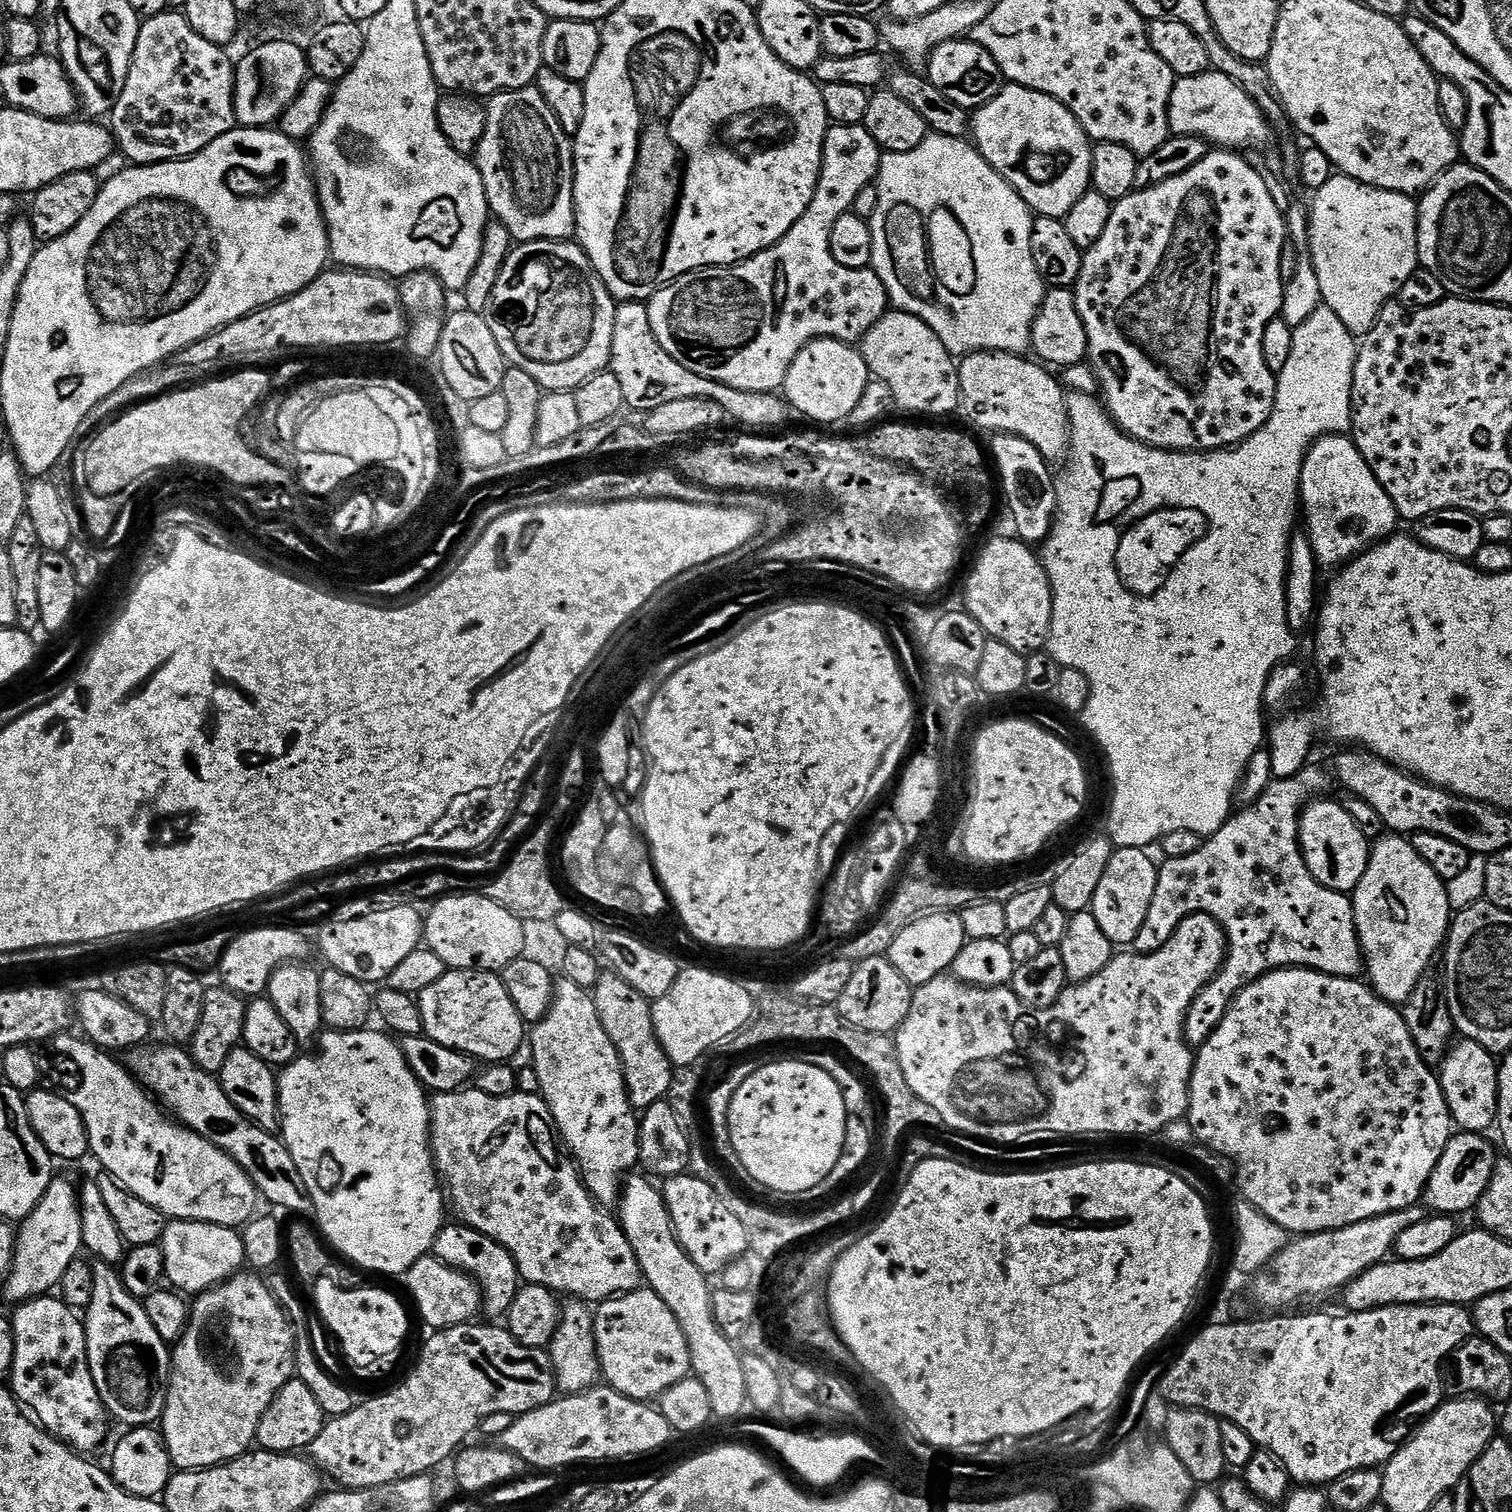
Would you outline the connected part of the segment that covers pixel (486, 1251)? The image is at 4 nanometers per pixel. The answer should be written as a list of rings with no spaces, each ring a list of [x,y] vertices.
[[[459,1222],[451,1224],[440,1229],[432,1244],[431,1255],[441,1260],[446,1266],[456,1268],[459,1272],[465,1272],[479,1284],[482,1312],[485,1317],[507,1317],[516,1293],[522,1287],[520,1272],[516,1269],[514,1258],[501,1244],[494,1242],[494,1238],[486,1238],[486,1234],[474,1230],[466,1224]]]

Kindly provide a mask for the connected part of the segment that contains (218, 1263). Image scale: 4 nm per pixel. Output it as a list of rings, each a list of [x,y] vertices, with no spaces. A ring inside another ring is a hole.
[[[172,1220],[165,1226],[162,1249],[164,1276],[173,1289],[181,1293],[199,1294],[223,1284],[245,1267],[244,1237],[235,1228],[207,1224],[197,1220]],[[181,1288],[181,1289],[180,1289]]]

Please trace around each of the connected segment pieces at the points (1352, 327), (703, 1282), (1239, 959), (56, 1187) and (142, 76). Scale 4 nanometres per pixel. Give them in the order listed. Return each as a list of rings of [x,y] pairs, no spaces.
[[[1334,174],[1326,186],[1315,189],[1313,196],[1316,197],[1310,201],[1308,217],[1309,250],[1312,251],[1314,270],[1321,286],[1323,307],[1334,310],[1334,314],[1342,318],[1342,326],[1346,326],[1352,336],[1363,338],[1376,325],[1385,304],[1399,293],[1402,282],[1406,282],[1419,265],[1417,201],[1401,192],[1366,186],[1343,174]]]
[[[629,1175],[622,1188],[618,1201],[620,1225],[624,1227],[626,1238],[630,1238],[630,1246],[634,1246],[643,1283],[658,1298],[662,1298],[666,1306],[670,1306],[670,1314],[674,1314],[674,1318],[678,1318],[678,1326],[682,1326],[682,1334],[692,1359],[692,1372],[695,1379],[706,1386],[706,1394],[710,1394],[713,1417],[717,1421],[732,1420],[749,1407],[741,1353],[736,1353],[737,1345],[729,1340],[716,1321],[712,1308],[713,1289],[708,1288],[709,1277],[704,1275],[680,1244],[680,1238],[672,1225],[670,1204],[665,1193],[659,1192],[647,1175],[636,1175]]]
[[[1315,762],[1309,763],[1307,766],[1295,772],[1292,776],[1282,776],[1273,779],[1264,790],[1264,793],[1252,803],[1249,803],[1244,809],[1245,812],[1237,811],[1228,817],[1227,822],[1223,824],[1214,835],[1207,837],[1201,843],[1198,850],[1194,850],[1194,854],[1186,854],[1186,858],[1167,857],[1158,868],[1158,886],[1154,892],[1154,902],[1150,904],[1148,917],[1142,926],[1142,930],[1138,934],[1134,948],[1137,953],[1147,954],[1156,952],[1164,943],[1172,937],[1172,933],[1176,931],[1176,927],[1184,921],[1188,916],[1196,916],[1201,912],[1207,916],[1213,916],[1214,919],[1224,928],[1224,935],[1228,941],[1228,951],[1223,968],[1218,973],[1218,978],[1213,980],[1206,989],[1206,995],[1197,996],[1196,1001],[1192,1003],[1192,1009],[1188,1011],[1188,1020],[1184,1023],[1184,1039],[1189,1045],[1199,1046],[1205,1044],[1210,1038],[1210,1034],[1222,1022],[1222,1018],[1227,1014],[1228,1007],[1232,1005],[1232,999],[1240,993],[1243,988],[1250,986],[1259,978],[1265,976],[1267,972],[1275,972],[1278,968],[1312,968],[1316,972],[1325,972],[1331,976],[1347,976],[1356,978],[1365,971],[1364,949],[1360,947],[1360,935],[1356,929],[1356,919],[1354,918],[1354,910],[1352,909],[1352,901],[1347,895],[1335,892],[1329,888],[1324,888],[1310,874],[1310,870],[1304,861],[1304,855],[1300,849],[1300,813],[1308,807],[1313,798],[1324,798],[1329,795],[1328,792],[1332,788],[1332,776],[1324,768],[1319,768]]]
[[[53,1179],[42,1202],[22,1221],[15,1237],[12,1266],[2,1284],[5,1298],[12,1306],[19,1306],[25,1300],[51,1293],[59,1285],[66,1268],[81,1255],[84,1242],[78,1188],[68,1180]]]
[[[165,10],[159,12],[157,16],[147,17],[141,23],[140,33],[138,34],[138,42],[134,46],[134,58],[130,62],[130,70],[126,74],[126,82],[122,86],[122,94],[111,105],[112,124],[110,123],[110,131],[114,137],[115,143],[129,156],[131,163],[136,166],[145,164],[165,164],[171,160],[187,160],[189,156],[196,156],[210,142],[214,142],[218,138],[222,138],[222,134],[231,132],[237,127],[236,111],[234,110],[234,86],[236,85],[236,69],[234,60],[227,56],[225,49],[221,45],[214,42],[208,42],[206,38],[202,38],[202,34],[198,34],[188,24],[188,19],[180,10]]]

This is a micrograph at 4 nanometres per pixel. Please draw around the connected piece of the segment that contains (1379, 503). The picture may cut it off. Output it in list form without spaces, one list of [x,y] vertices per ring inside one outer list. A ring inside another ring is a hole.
[[[1347,435],[1324,436],[1312,445],[1302,466],[1298,500],[1302,505],[1302,520],[1308,523],[1306,535],[1321,565],[1340,566],[1351,561],[1352,540],[1379,542],[1397,531],[1394,502],[1382,490],[1378,478],[1374,478],[1374,470],[1370,470],[1366,458],[1362,458]]]

